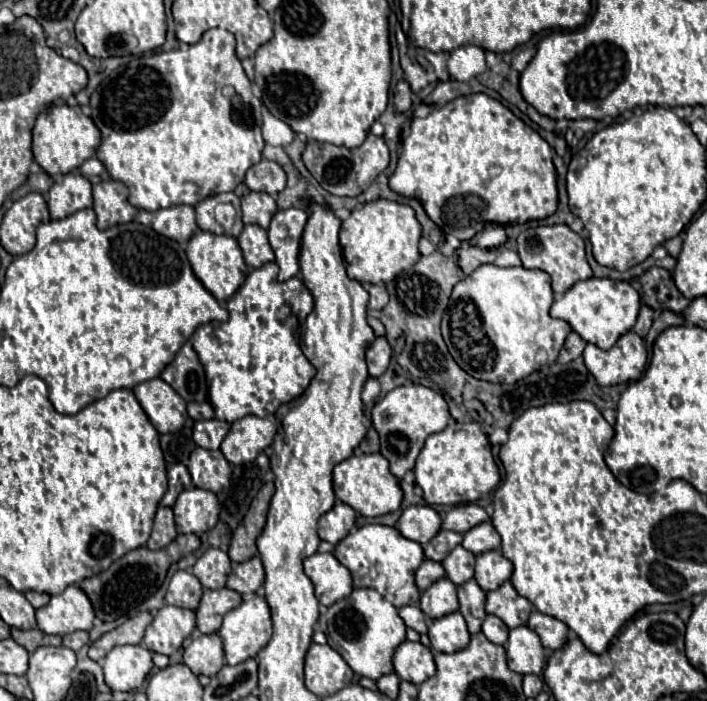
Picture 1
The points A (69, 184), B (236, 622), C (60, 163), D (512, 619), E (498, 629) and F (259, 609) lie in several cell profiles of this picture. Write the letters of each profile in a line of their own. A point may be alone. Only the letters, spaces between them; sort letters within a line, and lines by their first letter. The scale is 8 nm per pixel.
A
B F
C
D
E

